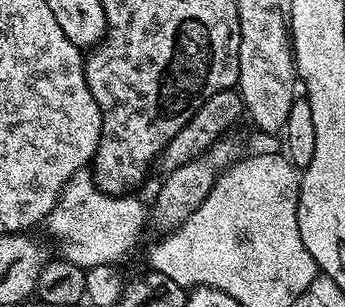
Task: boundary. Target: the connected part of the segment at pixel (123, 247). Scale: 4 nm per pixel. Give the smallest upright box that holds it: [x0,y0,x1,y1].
[45,167,149,270]

